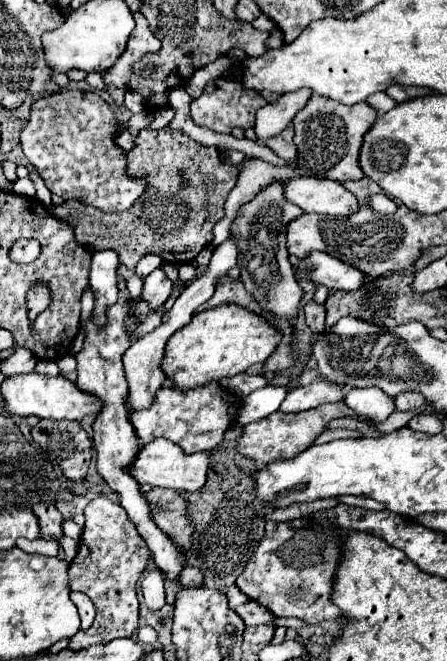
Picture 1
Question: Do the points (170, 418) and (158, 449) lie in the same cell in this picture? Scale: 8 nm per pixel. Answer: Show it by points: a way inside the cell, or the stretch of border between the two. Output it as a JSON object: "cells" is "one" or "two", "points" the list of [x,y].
{"cells":"two","points":[[141,445],[146,445],[149,441],[162,437],[180,446],[180,448],[184,450],[185,454],[195,454],[205,451],[212,451]]}

